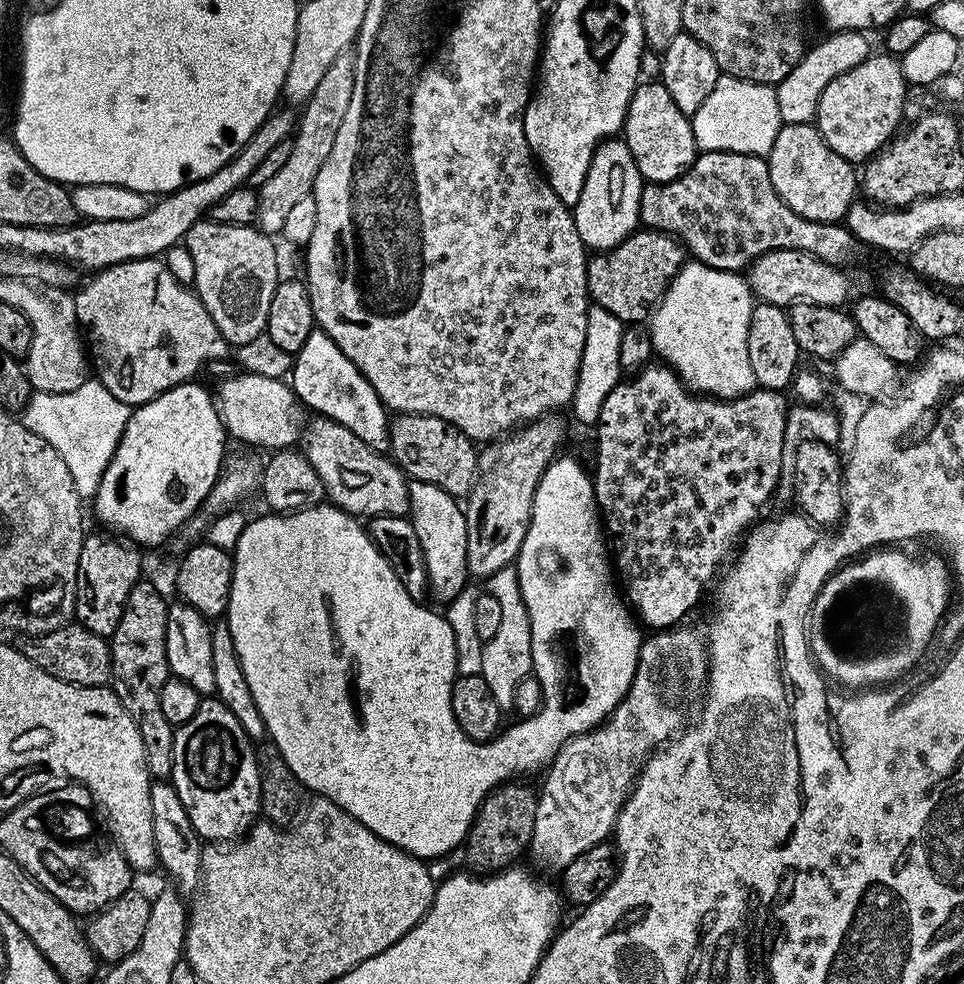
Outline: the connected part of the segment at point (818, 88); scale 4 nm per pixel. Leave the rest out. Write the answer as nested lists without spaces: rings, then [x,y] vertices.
[[[833,31],[828,35],[832,36],[826,37],[821,44],[813,43],[798,62],[798,66],[794,66],[794,70],[790,70],[790,74],[786,74],[786,78],[782,78],[782,82],[775,85],[778,111],[783,123],[813,123],[818,110],[818,98],[822,98],[822,90],[826,90],[826,86],[830,86],[830,82],[834,82],[838,74],[846,74],[846,70],[854,70],[854,66],[861,64],[870,54],[868,40],[864,37],[867,35],[863,31]]]

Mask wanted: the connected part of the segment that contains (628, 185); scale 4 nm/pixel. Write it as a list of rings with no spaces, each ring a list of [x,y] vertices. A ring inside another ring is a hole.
[[[623,138],[603,140],[597,146],[586,174],[586,182],[582,186],[582,194],[572,208],[572,217],[585,249],[596,254],[607,253],[608,249],[618,246],[637,231],[640,224],[640,199],[645,183]]]

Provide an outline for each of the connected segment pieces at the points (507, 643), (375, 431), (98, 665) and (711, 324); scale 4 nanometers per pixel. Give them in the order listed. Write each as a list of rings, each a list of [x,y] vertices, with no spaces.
[[[515,567],[503,568],[493,576],[489,576],[486,587],[488,587],[486,588],[487,595],[498,598],[498,607],[502,609],[502,623],[498,626],[498,634],[494,634],[494,638],[490,638],[484,645],[480,675],[483,676],[486,686],[490,686],[501,709],[508,710],[512,707],[514,690],[518,682],[532,672],[530,618],[524,605]]]
[[[319,330],[312,331],[310,338],[306,338],[302,350],[295,353],[293,360],[296,361],[292,364],[290,383],[292,391],[305,409],[312,411],[313,408],[323,419],[346,426],[346,430],[362,438],[362,442],[366,442],[366,446],[370,446],[375,452],[389,451],[389,409],[380,401],[380,395],[374,390],[374,386],[366,382],[358,366],[354,366],[354,362],[350,362],[350,358],[346,358],[346,354],[338,350],[330,334]]]
[[[78,623],[63,624],[58,630],[43,632],[41,636],[25,635],[21,640],[24,641],[19,641],[20,653],[30,658],[34,666],[62,682],[77,684],[79,688],[99,688],[111,681],[112,650],[109,641]]]
[[[689,259],[680,267],[650,317],[652,348],[660,355],[657,357],[667,364],[691,391],[714,396],[717,400],[733,400],[735,396],[745,396],[757,387],[754,370],[750,370],[748,349],[748,331],[753,307],[752,289],[743,275],[714,270]]]

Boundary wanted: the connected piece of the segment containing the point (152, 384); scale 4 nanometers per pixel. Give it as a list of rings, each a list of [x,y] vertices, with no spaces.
[[[163,259],[127,260],[99,269],[93,276],[80,293],[75,293],[77,322],[90,345],[95,379],[118,401],[129,406],[150,402],[174,386],[189,383],[192,372],[200,372],[208,361],[229,355],[230,345],[214,326],[214,318],[210,318],[200,297],[187,283],[180,282]]]

